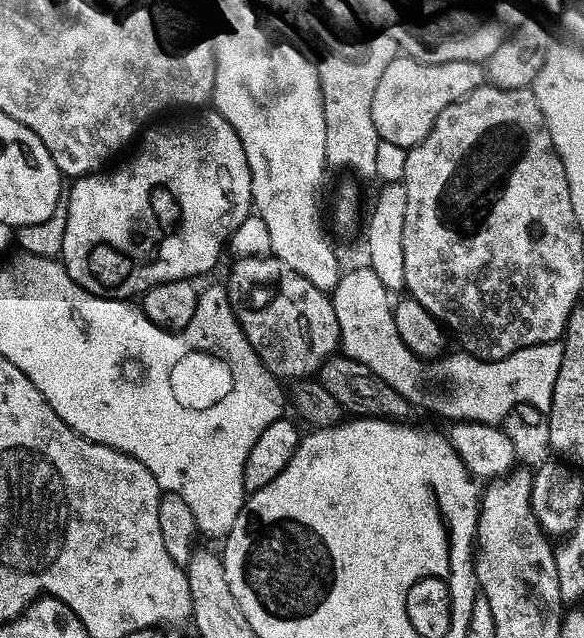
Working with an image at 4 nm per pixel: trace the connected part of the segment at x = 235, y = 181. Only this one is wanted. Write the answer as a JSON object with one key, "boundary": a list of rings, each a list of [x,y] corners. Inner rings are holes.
{"boundary":[[[213,109],[195,115],[198,116],[195,117],[191,127],[186,123],[166,123],[163,127],[147,126],[140,135],[140,139],[143,139],[142,148],[127,163],[122,163],[119,167],[111,166],[109,169],[99,169],[91,174],[75,178],[69,184],[67,228],[64,229],[60,262],[72,277],[72,281],[80,284],[89,295],[130,301],[135,297],[142,296],[148,289],[152,289],[164,281],[193,280],[194,275],[206,275],[217,265],[218,258],[222,255],[222,246],[228,243],[231,238],[226,231],[226,227],[230,227],[230,199],[234,199],[234,219],[241,219],[246,223],[251,218],[254,194],[250,180],[250,166],[248,165],[248,157],[244,157],[244,145],[240,145],[240,137],[236,133],[236,129],[232,129],[232,125],[228,125],[226,118]]]}

